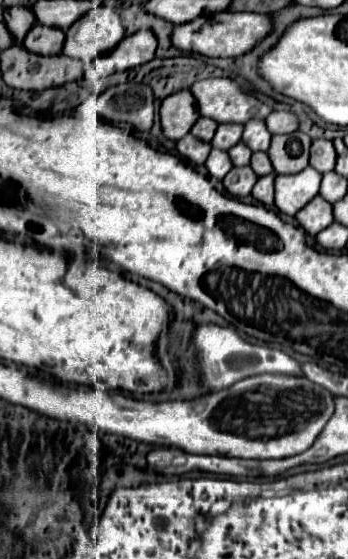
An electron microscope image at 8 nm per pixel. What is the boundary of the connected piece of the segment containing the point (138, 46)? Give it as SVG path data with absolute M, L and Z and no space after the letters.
M140 29L134 35L124 37L106 57L96 57L94 63L90 63L86 75L88 77L108 77L116 71L126 71L138 65L144 65L154 59L156 51L156 35L150 29Z

